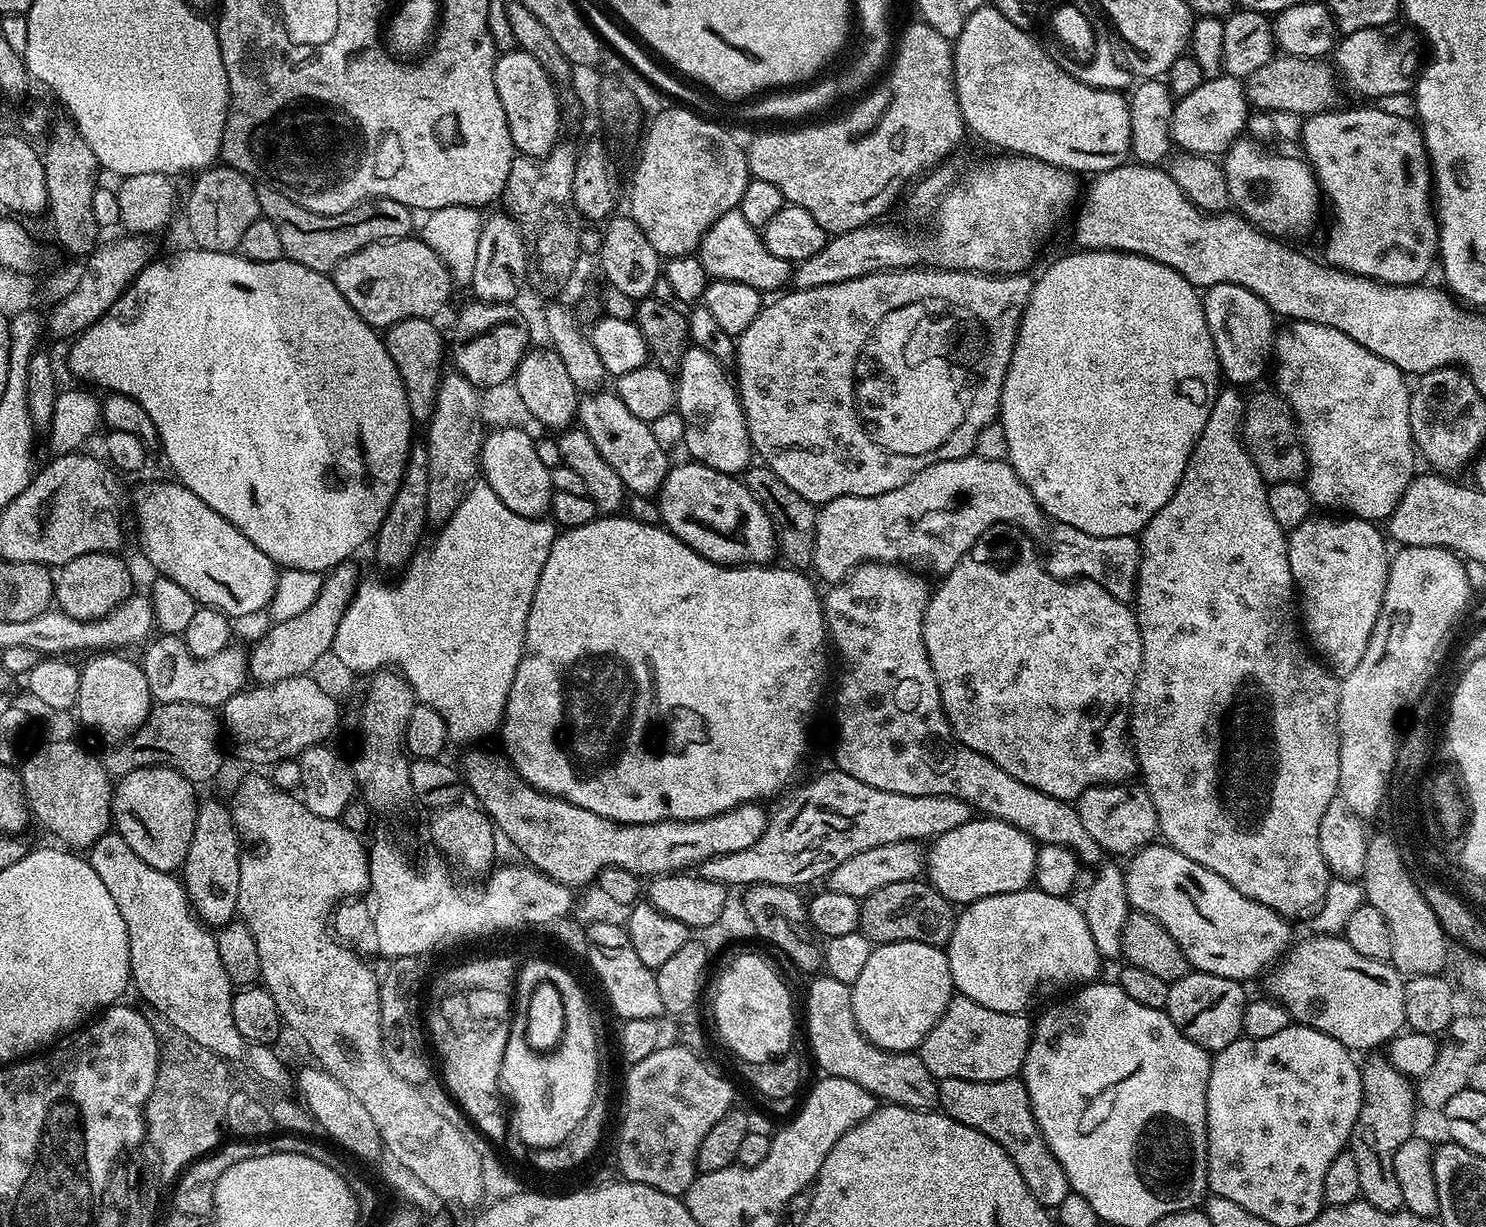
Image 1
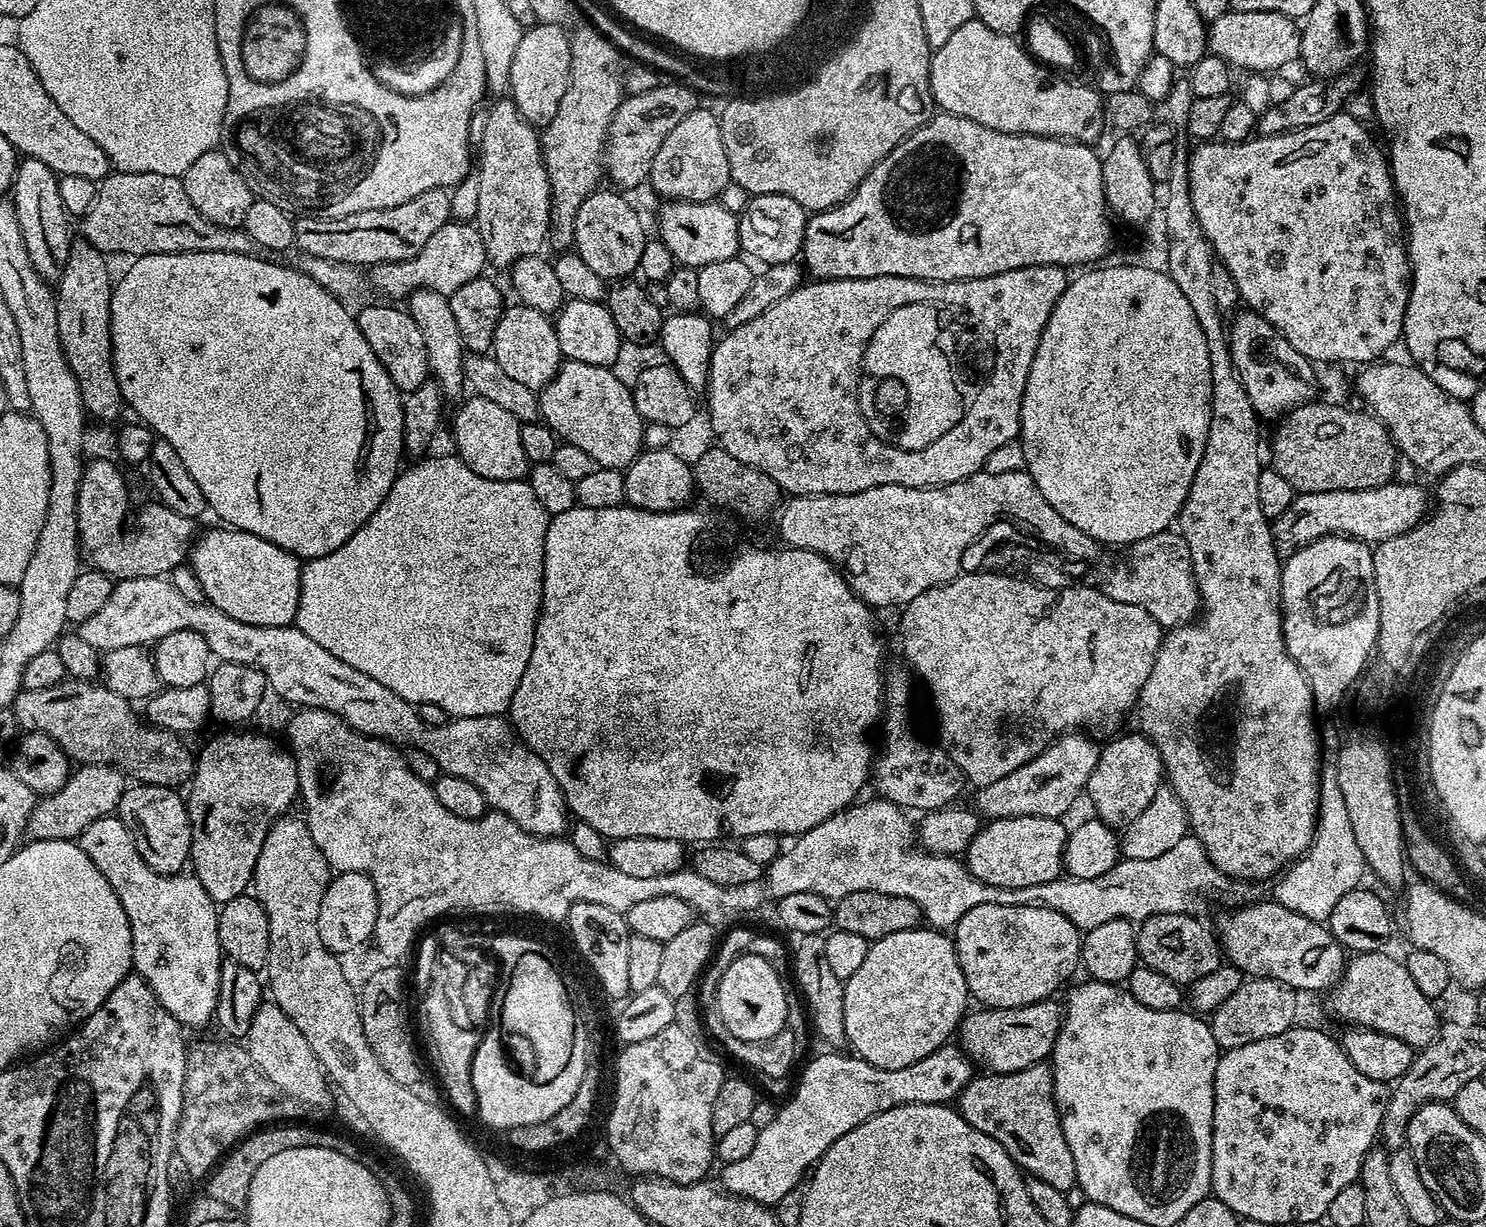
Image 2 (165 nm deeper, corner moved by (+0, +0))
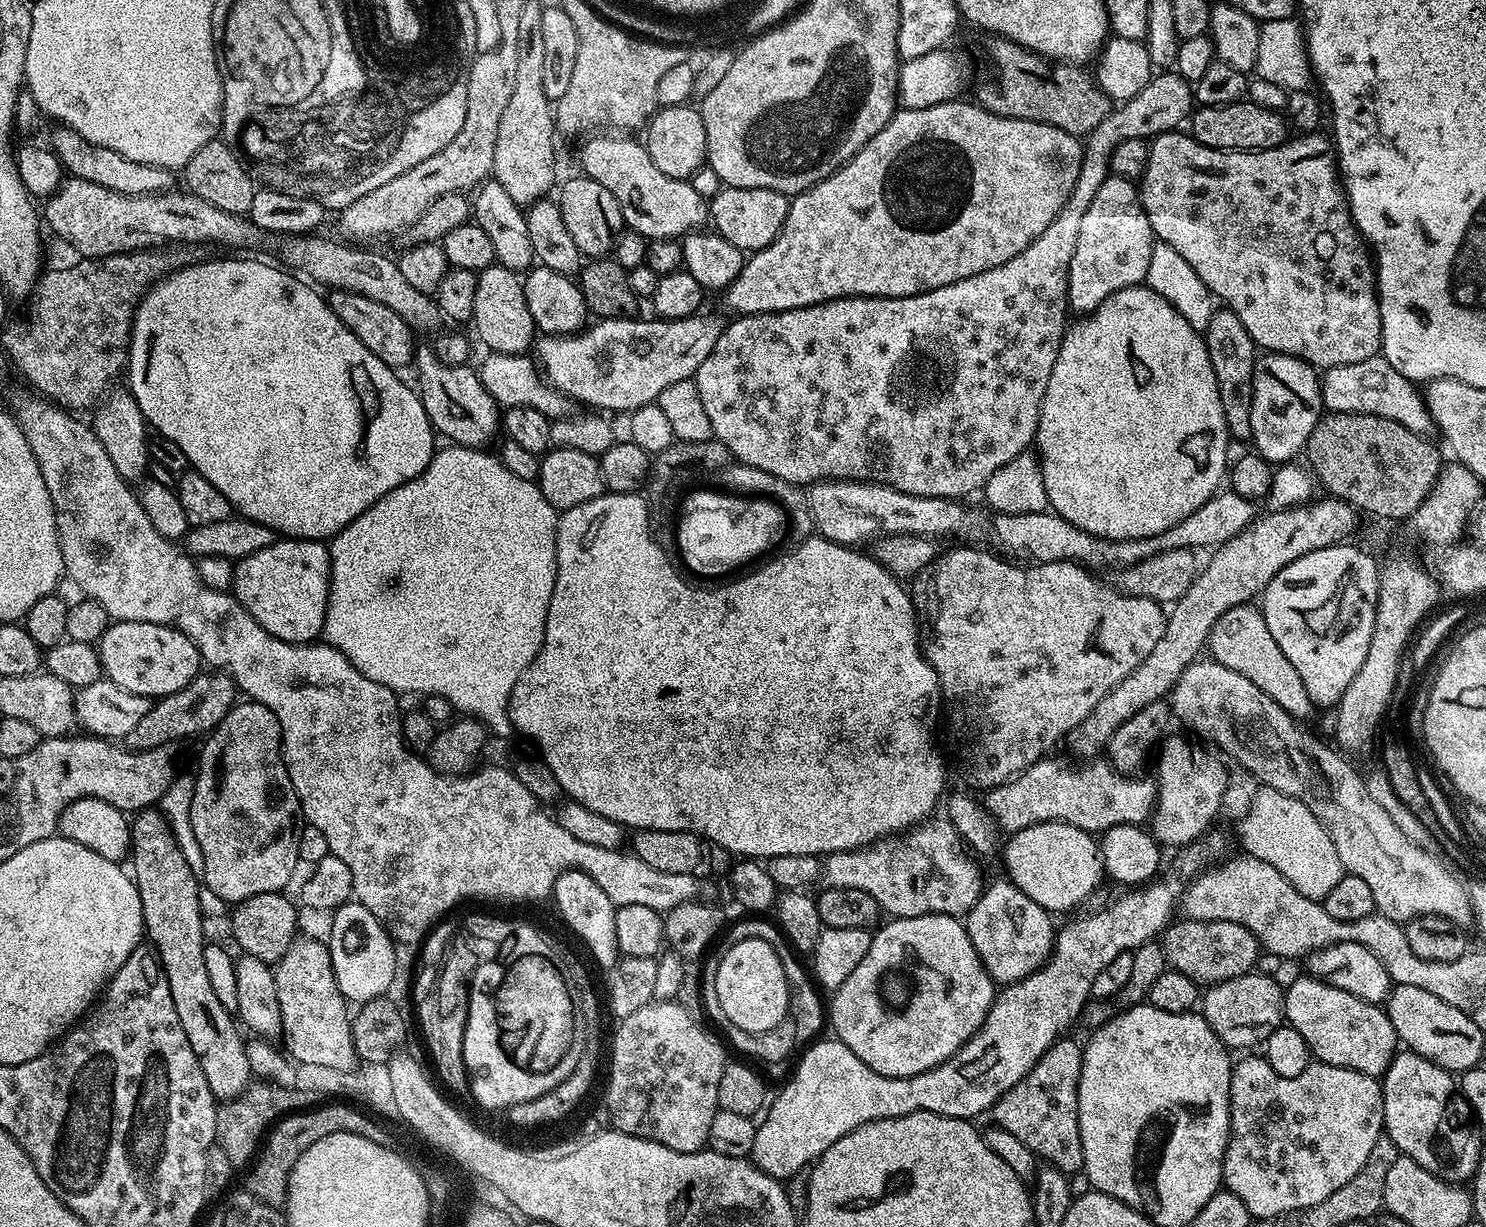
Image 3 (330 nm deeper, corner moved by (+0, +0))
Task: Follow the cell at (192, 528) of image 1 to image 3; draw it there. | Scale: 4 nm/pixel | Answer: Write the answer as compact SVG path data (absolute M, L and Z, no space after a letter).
M277 539L276 543L235 561L236 573L232 578L231 595L236 597L244 609L274 638L285 640L288 644L310 644L321 639L328 605L332 559L328 553L328 544L318 540Z

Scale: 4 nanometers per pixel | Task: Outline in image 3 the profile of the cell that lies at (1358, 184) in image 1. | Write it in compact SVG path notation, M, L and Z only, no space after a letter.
M1173 130L1171 132L1163 132L1160 136L1151 137L1150 143L1148 144L1148 158L1142 165L1142 175L1139 177L1138 187L1140 189L1140 201L1144 207L1144 213L1146 214L1146 218L1150 218L1153 237L1159 243L1168 244L1174 250L1178 250L1178 254L1182 254L1182 258L1186 258L1186 262L1190 262L1190 266L1196 271L1198 278L1202 278L1202 282L1206 285L1209 292L1212 293L1213 297L1219 303L1221 300L1224 303L1221 305L1226 306L1227 311L1238 314L1238 322L1242 322L1242 326L1246 326L1246 331L1249 332L1250 338L1256 343L1257 349L1263 350L1265 353L1281 352L1287 356L1297 356L1298 359L1304 360L1317 370L1327 370L1334 366L1346 366L1350 362L1366 362L1366 358L1377 355L1381 351L1382 318L1380 317L1380 300L1376 297L1376 269L1374 267L1373 257L1370 255L1370 249L1364 237L1356 229L1356 224L1353 222L1352 215L1348 209L1348 194L1344 191L1333 141L1327 135L1324 135L1325 137L1320 135L1302 134L1297 137L1298 140L1294 138L1289 142L1279 144L1277 148L1262 150L1261 152L1223 152L1217 148L1202 146L1187 131Z

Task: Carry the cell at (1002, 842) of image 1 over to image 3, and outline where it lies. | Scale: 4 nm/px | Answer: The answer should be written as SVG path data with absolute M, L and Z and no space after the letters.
M1051 820L1050 822L1038 822L1034 826L1026 826L1026 830L1018 830L1011 833L1007 837L1006 843L1002 848L1002 856L1004 852L1004 868L1007 879L1011 880L1013 884L1017 884L1022 890L1022 894L1026 894L1026 898L1030 898L1034 902L1038 902L1038 906L1042 906L1049 914L1057 914L1056 912L1068 912L1071 908L1076 908L1096 887L1100 884L1100 879L1105 879L1106 873L1104 870L1104 859L1100 856L1100 845L1097 837L1091 832L1082 830L1078 826L1070 826L1061 820Z

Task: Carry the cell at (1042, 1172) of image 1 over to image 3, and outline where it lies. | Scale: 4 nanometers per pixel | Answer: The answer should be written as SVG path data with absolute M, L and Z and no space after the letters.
M1061 1038L1039 1062L990 1109L995 1127L1009 1131L1041 1161L1065 1174L1084 1170L1082 1134L1078 1128L1078 1082L1082 1074L1083 1047Z

